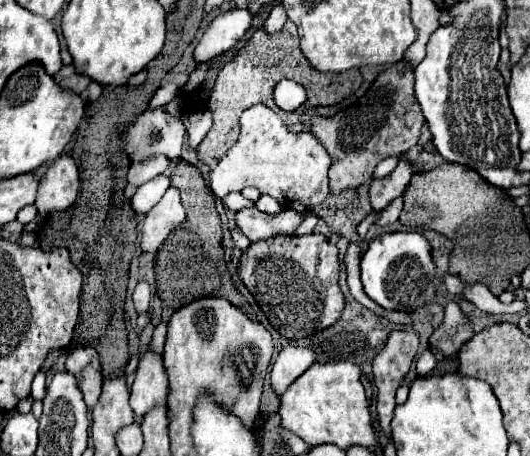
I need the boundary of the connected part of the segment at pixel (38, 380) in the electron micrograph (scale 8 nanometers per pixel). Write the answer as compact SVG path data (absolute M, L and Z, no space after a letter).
M39 371L39 373L35 375L35 379L33 379L31 397L37 399L37 401L41 401L41 399L45 397L45 373L43 373L43 371Z

